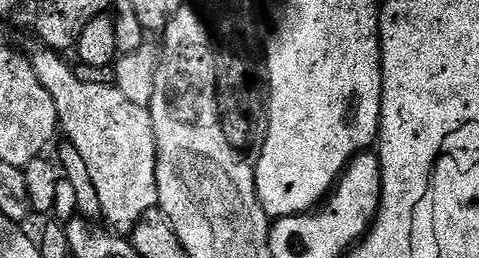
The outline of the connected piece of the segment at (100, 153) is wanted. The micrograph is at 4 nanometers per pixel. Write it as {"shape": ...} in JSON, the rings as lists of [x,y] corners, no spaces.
{"shape":[[[48,48],[40,49],[41,50],[37,50],[34,54],[30,55],[31,67],[33,68],[34,73],[37,74],[38,81],[45,86],[45,90],[49,91],[50,97],[54,100],[54,105],[57,106],[60,129],[63,134],[66,134],[64,137],[68,140],[68,143],[77,147],[78,154],[84,159],[85,166],[88,167],[93,186],[97,189],[97,198],[100,199],[102,217],[104,218],[104,221],[107,220],[111,225],[117,226],[118,229],[116,229],[116,231],[120,235],[130,235],[136,225],[150,213],[148,211],[151,208],[153,210],[158,205],[159,200],[156,182],[156,138],[153,135],[153,122],[150,111],[141,106],[134,105],[133,102],[130,102],[129,98],[125,97],[125,94],[120,92],[119,88],[115,87],[115,85],[87,84],[87,82],[80,81],[74,72],[74,67],[71,64],[68,65],[64,61],[65,58],[60,53],[56,53]]]}

